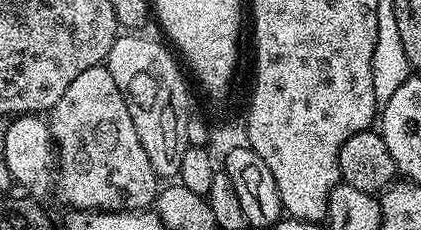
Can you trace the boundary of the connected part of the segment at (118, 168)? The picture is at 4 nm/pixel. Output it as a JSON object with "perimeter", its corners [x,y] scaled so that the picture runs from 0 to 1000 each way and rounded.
{"perimeter":[[[249,283],[209,296],[171,348],[152,417],[114,483],[119,587],[133,639],[133,843],[181,913],[342,913],[368,891],[380,830],[380,778],[342,665],[342,635],[323,591],[314,504],[304,504],[304,452],[276,383],[276,348],[252,309]]]}

